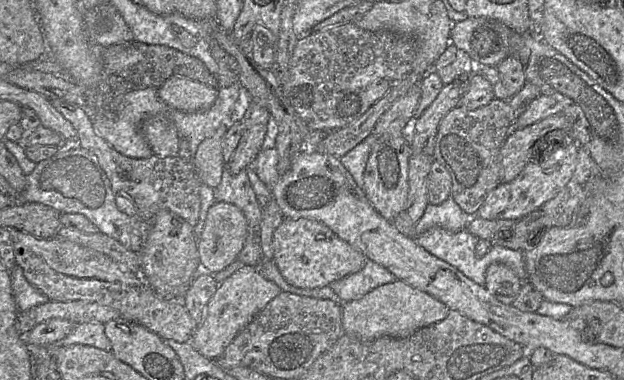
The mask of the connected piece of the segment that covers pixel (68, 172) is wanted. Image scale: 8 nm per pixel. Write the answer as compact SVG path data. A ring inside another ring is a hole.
M81 147L57 150L52 157L37 163L25 180L25 189L17 195L17 204L35 202L54 209L60 215L83 215L100 233L115 239L128 250L140 252L151 221L131 217L118 209L110 180L97 157L88 150Z

